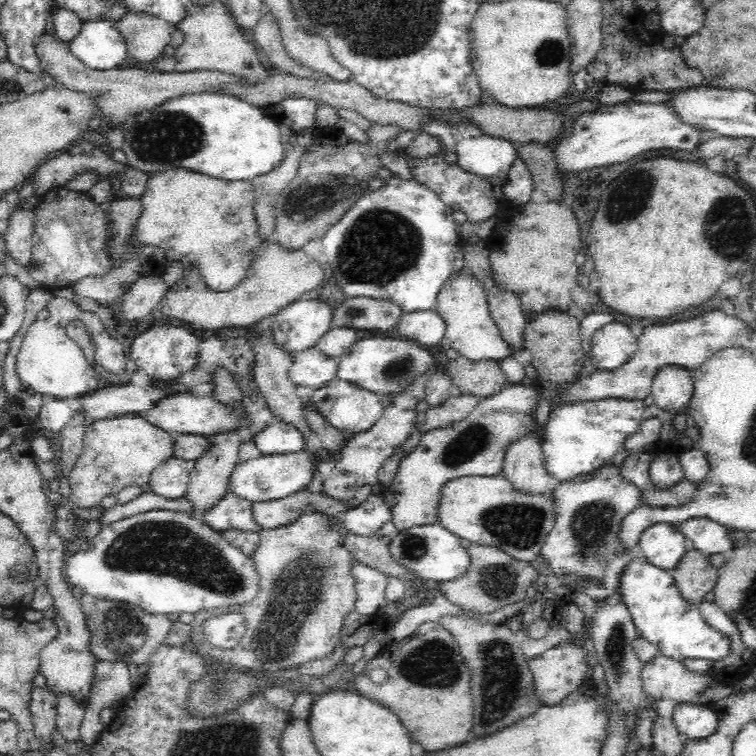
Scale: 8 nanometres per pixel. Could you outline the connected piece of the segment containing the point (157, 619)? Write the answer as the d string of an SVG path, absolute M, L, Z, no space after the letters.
M71 586L73 595L80 601L88 626L91 632L91 651L98 661L126 661L132 660L130 656L140 652L143 641L154 640L154 652L160 644L164 643L166 635L170 632L170 620L162 614L150 614L139 606L126 601L100 600L88 594L83 588Z

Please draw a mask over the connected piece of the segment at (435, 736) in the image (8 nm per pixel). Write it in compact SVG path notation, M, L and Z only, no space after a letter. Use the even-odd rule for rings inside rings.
M433 627L424 632L424 634L410 635L403 638L400 642L388 643L384 645L380 653L376 655L373 659L368 661L363 675L356 679L356 689L357 694L375 702L379 706L386 708L389 712L394 713L398 720L401 722L402 726L406 728L408 735L413 740L413 743L418 743L426 751L432 753L433 751L441 751L446 749L451 749L452 747L458 747L468 743L467 739L473 728L473 697L471 696L471 675L468 671L468 667L465 666L463 662L463 656L461 655L457 640L453 637L453 634L442 627L438 630L433 629Z

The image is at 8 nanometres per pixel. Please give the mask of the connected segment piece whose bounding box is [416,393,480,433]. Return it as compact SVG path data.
M476 394L450 396L445 403L418 413L416 429L423 433L432 428L450 426L466 418L479 400L480 397Z

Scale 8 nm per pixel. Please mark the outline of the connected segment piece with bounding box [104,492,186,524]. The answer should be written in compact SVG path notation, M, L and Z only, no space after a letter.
M143 492L135 499L126 503L117 503L112 507L112 510L106 510L106 516L104 516L104 524L106 522L114 522L114 520L120 520L120 518L126 518L126 516L134 516L134 514L140 514L142 512L148 512L150 510L182 510L183 501L186 501L185 497L176 500L168 500L162 497L156 496L152 492Z

